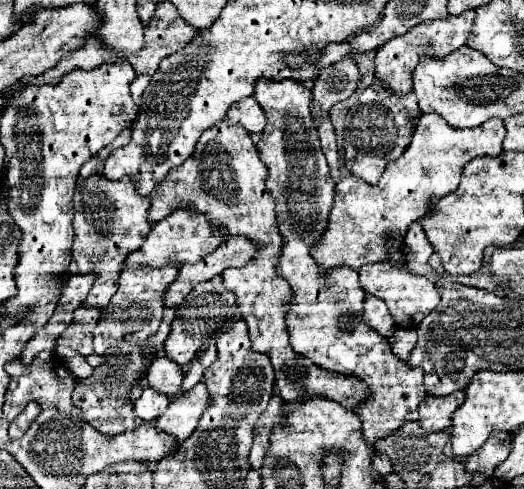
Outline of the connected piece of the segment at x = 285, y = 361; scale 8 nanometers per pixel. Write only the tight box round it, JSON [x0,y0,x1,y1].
[150,122,370,410]

